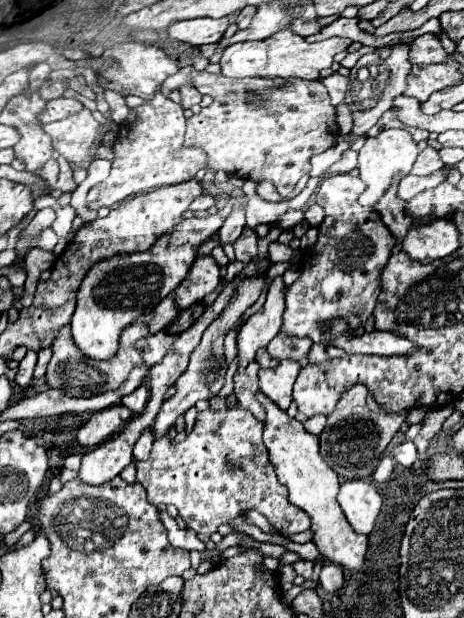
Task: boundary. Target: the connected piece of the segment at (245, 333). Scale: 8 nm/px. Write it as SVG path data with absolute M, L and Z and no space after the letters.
M276 278L268 288L268 296L262 310L248 316L248 320L244 322L238 334L238 372L242 372L242 368L246 368L254 360L258 348L264 348L280 332L284 314L284 290L286 284L282 282L282 278Z

